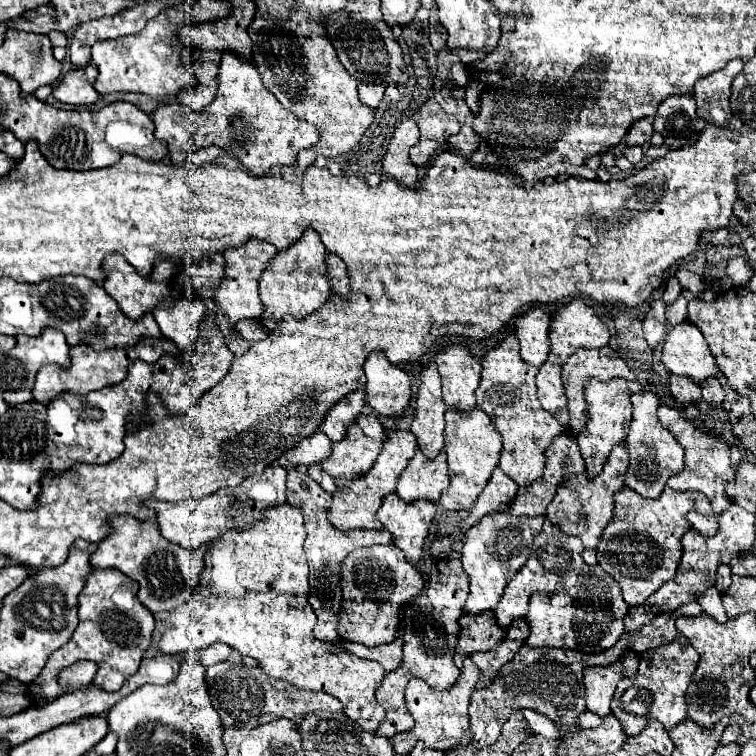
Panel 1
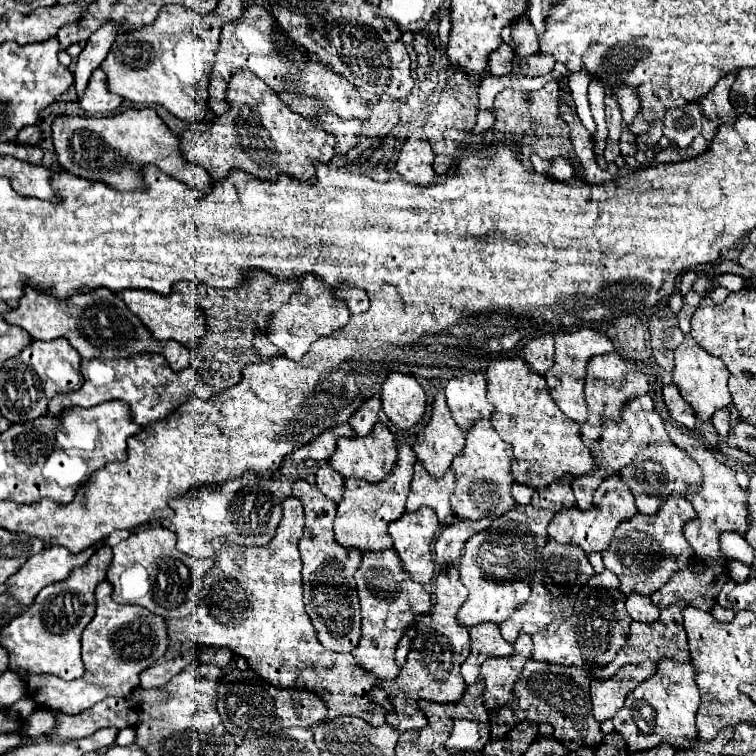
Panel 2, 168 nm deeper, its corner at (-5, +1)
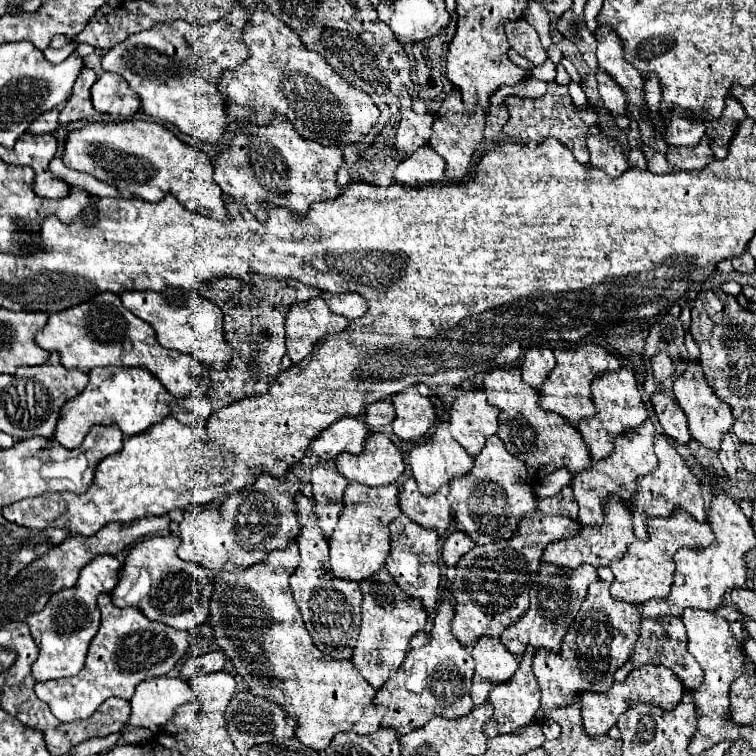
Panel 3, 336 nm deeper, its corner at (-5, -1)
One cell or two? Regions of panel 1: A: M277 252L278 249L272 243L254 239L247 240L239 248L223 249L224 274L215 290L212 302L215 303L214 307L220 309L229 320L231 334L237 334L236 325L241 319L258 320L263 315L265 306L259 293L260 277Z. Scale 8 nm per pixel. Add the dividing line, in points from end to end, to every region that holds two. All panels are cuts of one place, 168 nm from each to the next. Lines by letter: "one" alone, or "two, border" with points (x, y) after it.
A: one

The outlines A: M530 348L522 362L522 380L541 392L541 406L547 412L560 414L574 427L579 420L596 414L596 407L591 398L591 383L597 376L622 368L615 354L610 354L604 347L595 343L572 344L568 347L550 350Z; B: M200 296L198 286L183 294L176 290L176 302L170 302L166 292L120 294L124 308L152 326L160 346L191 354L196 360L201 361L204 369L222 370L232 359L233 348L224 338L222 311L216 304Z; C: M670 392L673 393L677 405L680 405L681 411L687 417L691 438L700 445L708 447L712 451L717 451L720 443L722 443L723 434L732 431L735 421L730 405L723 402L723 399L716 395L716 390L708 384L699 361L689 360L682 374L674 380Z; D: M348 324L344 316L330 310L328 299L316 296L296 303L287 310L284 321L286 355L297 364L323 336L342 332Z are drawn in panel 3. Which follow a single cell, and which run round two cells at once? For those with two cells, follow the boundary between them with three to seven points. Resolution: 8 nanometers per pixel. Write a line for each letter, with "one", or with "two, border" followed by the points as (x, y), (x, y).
A: two, border (554, 352), (554, 368), (543, 380), (539, 389)
B: one
C: one
D: one

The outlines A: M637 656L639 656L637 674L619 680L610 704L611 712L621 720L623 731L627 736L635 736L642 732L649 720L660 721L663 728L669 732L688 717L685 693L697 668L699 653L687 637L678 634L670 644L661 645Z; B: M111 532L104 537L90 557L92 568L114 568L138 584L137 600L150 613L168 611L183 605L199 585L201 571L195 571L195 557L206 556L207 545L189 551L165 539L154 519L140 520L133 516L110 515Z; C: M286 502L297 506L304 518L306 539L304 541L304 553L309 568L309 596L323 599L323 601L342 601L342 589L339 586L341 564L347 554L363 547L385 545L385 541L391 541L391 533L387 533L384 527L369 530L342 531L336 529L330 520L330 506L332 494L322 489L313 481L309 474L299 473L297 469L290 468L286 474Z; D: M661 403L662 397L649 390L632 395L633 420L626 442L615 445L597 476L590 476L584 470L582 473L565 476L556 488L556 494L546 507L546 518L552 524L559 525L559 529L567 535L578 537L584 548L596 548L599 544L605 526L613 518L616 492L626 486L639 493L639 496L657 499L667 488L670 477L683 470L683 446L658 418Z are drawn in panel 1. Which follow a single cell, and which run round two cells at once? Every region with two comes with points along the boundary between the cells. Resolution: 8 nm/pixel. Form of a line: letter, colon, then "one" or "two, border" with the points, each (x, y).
A: one
B: one
C: one
D: two, border (625, 443), (629, 454), (626, 475), (623, 478), (623, 482), (626, 485)

